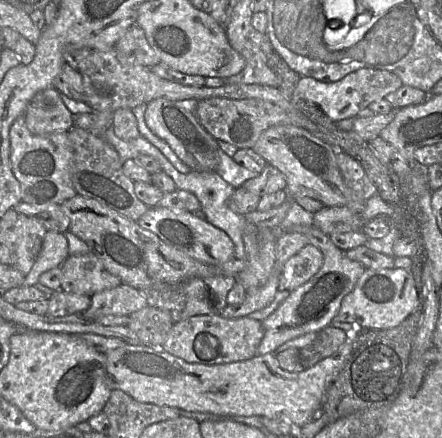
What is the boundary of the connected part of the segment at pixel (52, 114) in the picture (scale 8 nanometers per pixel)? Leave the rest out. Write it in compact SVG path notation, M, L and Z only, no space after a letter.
M54 87L36 93L28 103L24 115L29 131L35 135L67 132L74 126L74 115Z

